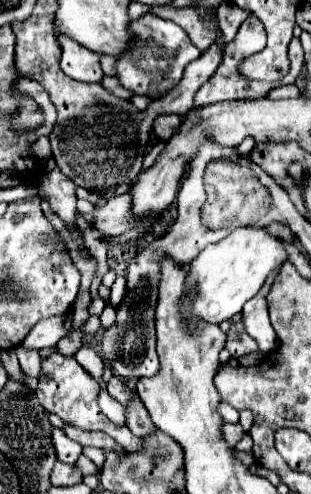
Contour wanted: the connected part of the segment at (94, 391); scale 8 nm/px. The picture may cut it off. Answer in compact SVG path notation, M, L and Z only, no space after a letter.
M57 352L47 357L41 364L40 378L50 377L48 384L38 384L38 390L36 390L36 398L40 402L42 408L58 414L64 422L70 422L72 426L76 428L82 428L82 430L100 430L100 432L106 432L108 436L112 436L126 452L132 452L132 450L140 450L140 442L142 438L134 436L128 426L120 426L120 424L114 424L110 422L98 408L98 402L96 402L96 396L100 392L100 384L76 362L74 357L66 357Z

